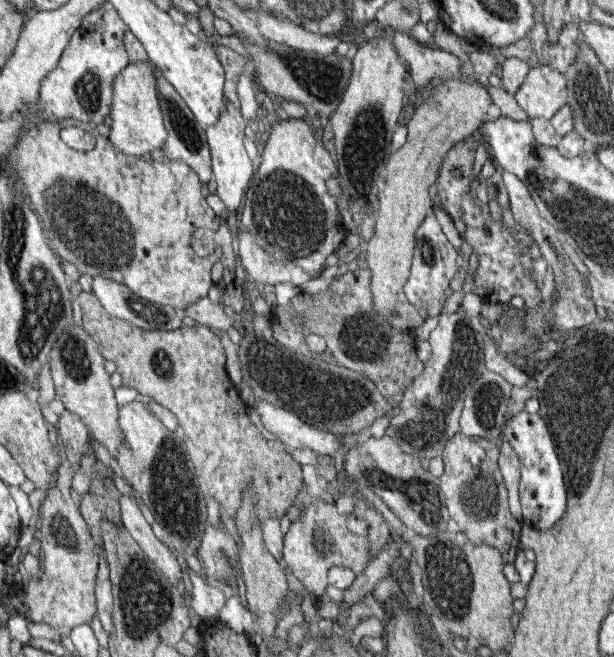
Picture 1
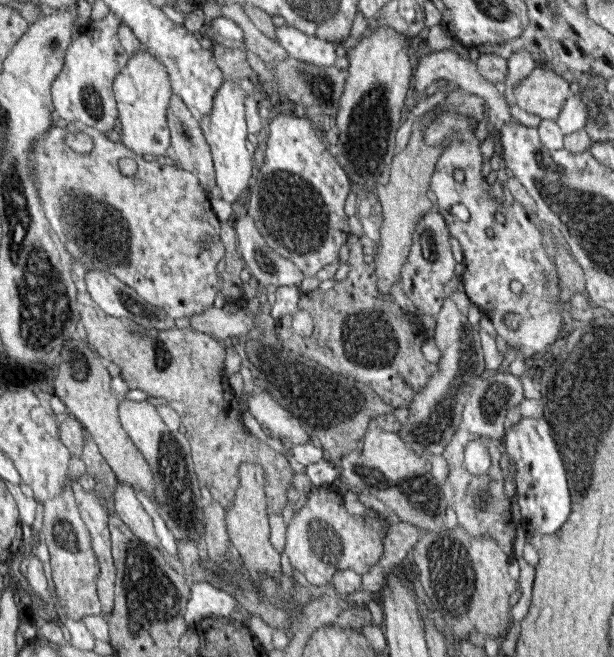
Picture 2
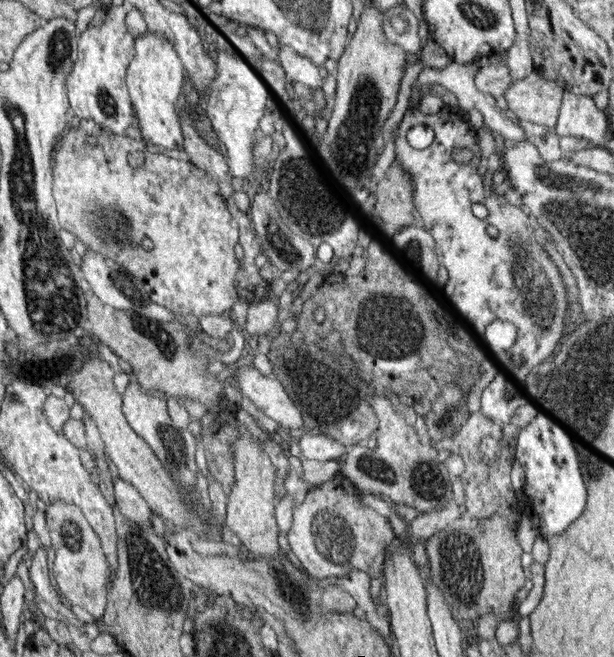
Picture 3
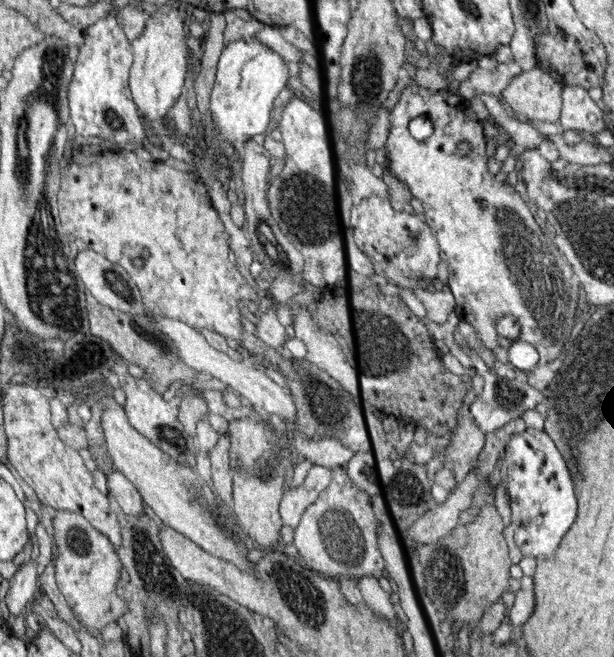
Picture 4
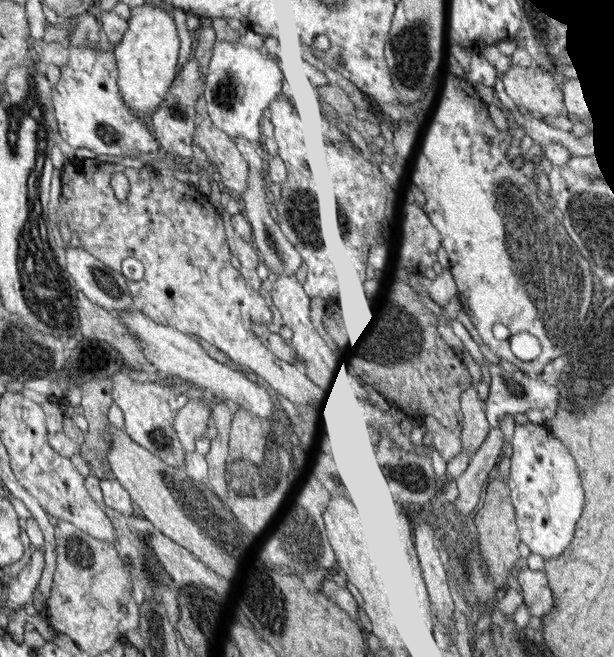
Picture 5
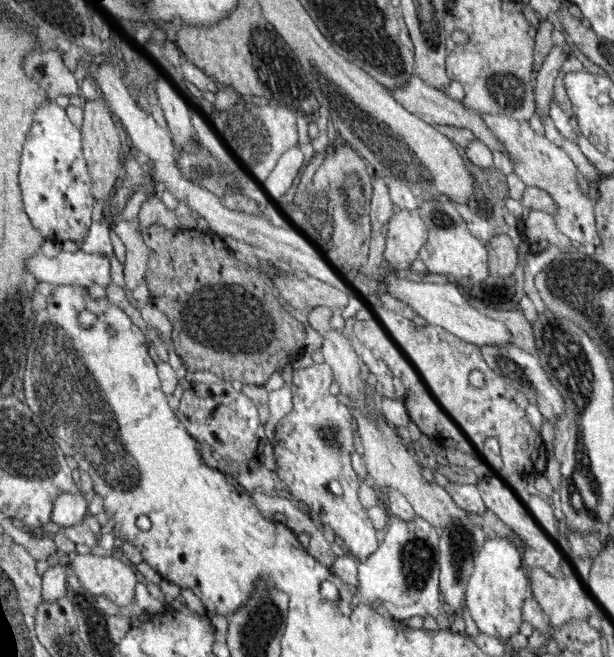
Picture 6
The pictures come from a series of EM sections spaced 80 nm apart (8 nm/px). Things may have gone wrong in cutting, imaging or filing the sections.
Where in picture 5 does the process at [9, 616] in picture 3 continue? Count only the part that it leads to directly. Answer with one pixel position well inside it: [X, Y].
[21, 589]

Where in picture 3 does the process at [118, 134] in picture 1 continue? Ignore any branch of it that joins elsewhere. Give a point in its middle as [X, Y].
[155, 79]

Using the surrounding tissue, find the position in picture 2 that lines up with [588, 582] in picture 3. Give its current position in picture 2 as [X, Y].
[580, 590]

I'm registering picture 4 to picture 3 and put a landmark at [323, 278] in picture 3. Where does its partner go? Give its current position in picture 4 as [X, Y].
[317, 290]

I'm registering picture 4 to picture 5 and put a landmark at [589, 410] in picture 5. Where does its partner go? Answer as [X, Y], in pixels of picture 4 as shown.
[591, 418]

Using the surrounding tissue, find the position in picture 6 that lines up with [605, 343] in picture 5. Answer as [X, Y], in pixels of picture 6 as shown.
[10, 333]

